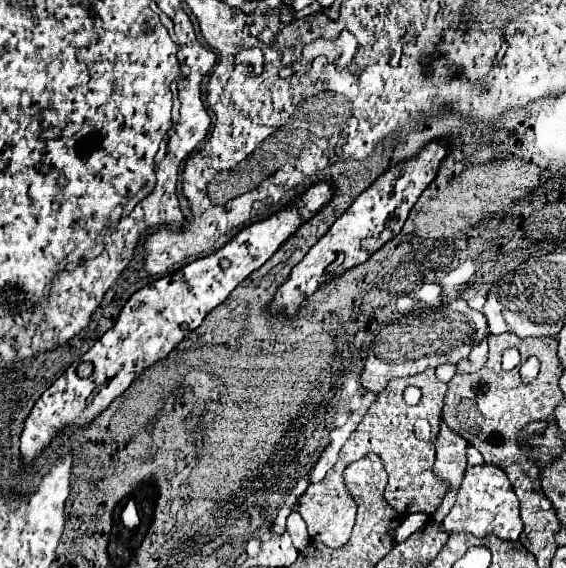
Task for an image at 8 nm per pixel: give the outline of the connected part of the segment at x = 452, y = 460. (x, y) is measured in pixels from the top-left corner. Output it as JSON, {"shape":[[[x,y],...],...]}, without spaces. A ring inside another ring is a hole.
{"shape":[[[441,423],[441,431],[437,435],[437,459],[433,471],[439,479],[449,483],[449,489],[443,495],[439,509],[431,515],[431,521],[439,525],[443,525],[447,511],[451,511],[451,507],[455,505],[455,495],[467,469],[467,447],[469,443],[465,443],[465,439],[459,433],[451,431],[445,423]]]}

